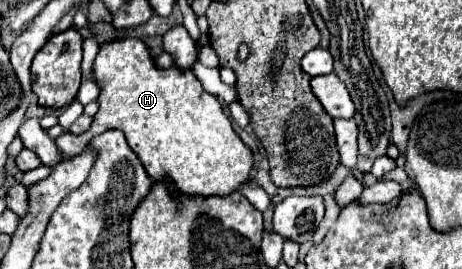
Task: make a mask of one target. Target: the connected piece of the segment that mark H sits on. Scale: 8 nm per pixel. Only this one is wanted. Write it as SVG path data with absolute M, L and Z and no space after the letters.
M120 39L112 41L100 47L98 57L94 61L94 73L96 83L100 87L100 109L94 115L94 123L88 133L74 135L66 131L62 137L56 139L60 151L64 151L64 159L78 155L84 151L90 143L90 137L96 137L108 129L120 129L124 131L128 145L132 151L140 157L146 173L154 181L172 181L172 191L180 195L222 195L226 197L230 191L238 191L244 183L254 181L252 169L254 169L254 157L252 151L244 145L244 141L238 137L238 133L232 127L232 121L228 115L224 115L220 101L204 91L202 83L190 69L158 69L154 65L154 59L140 39Z

